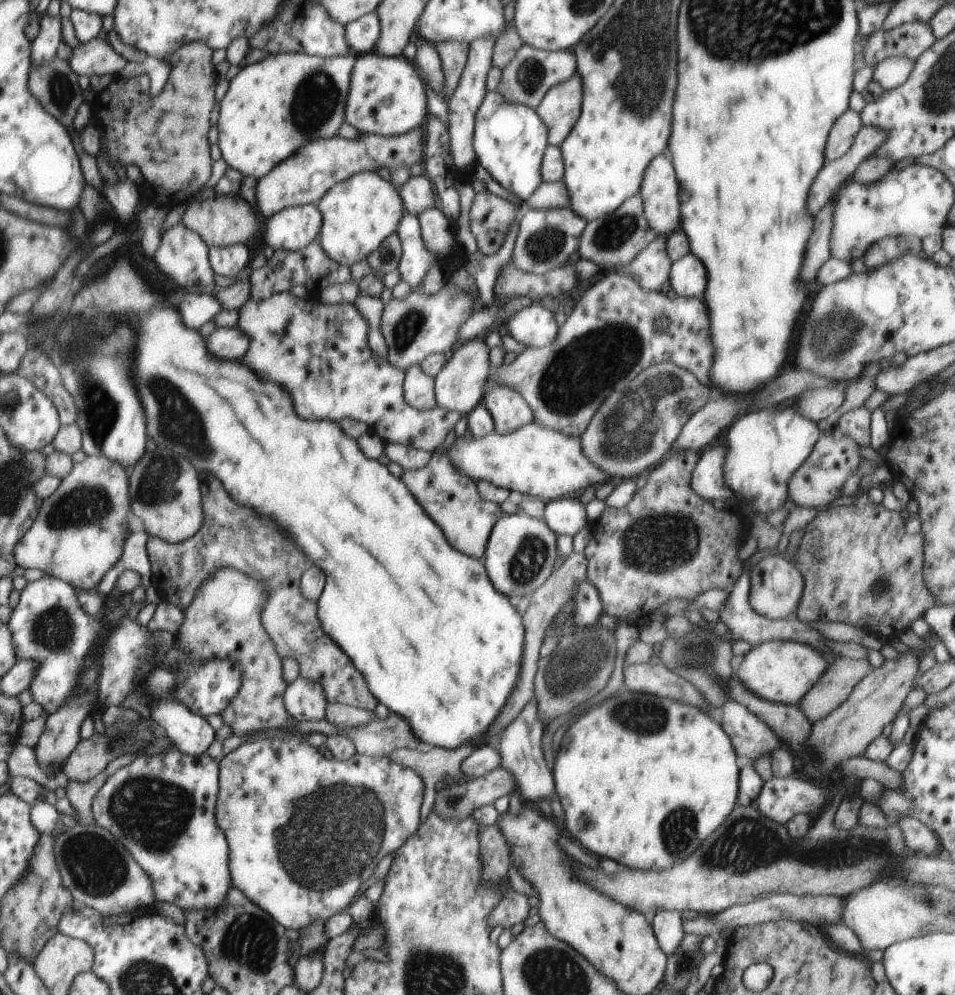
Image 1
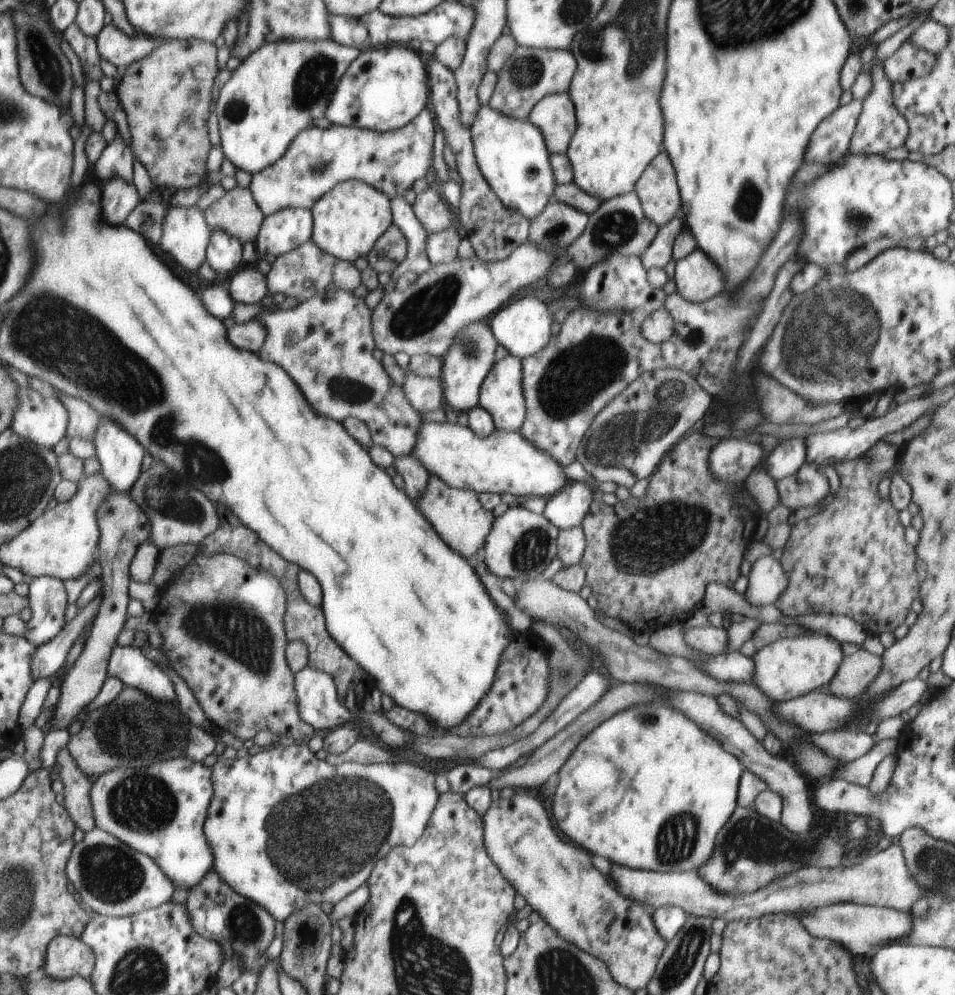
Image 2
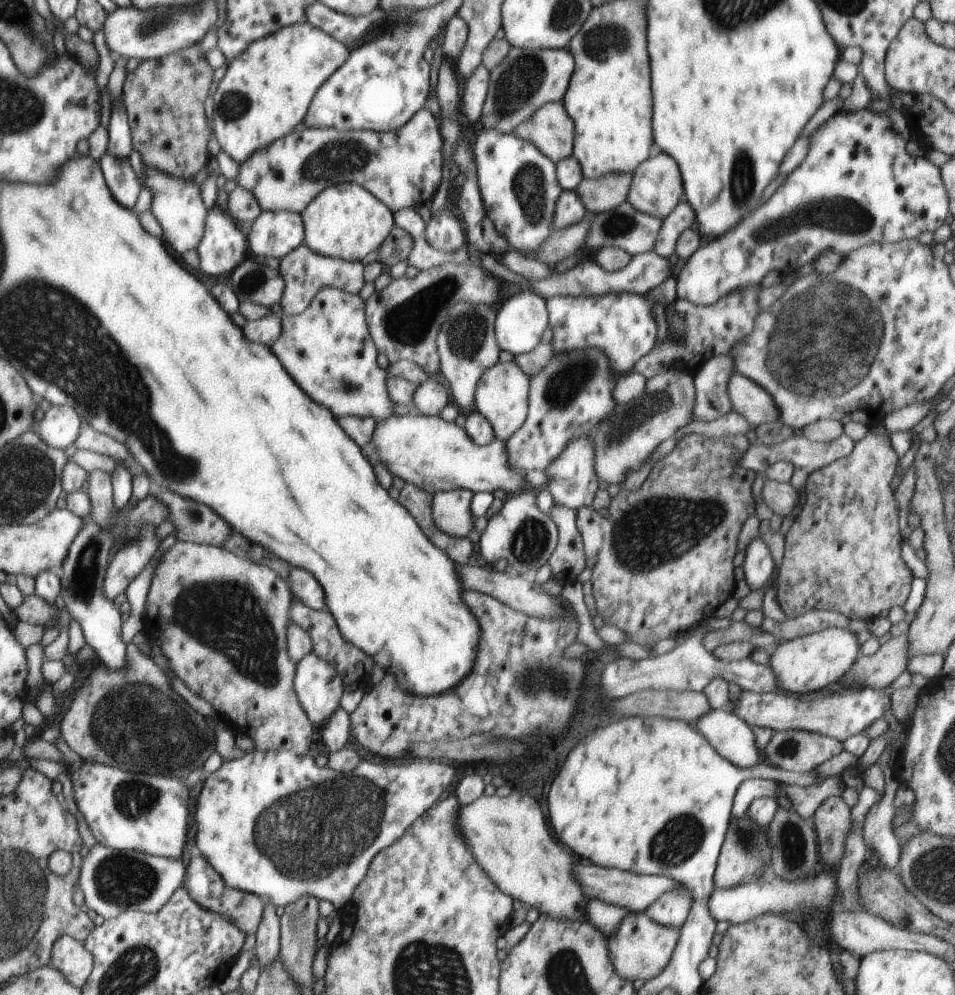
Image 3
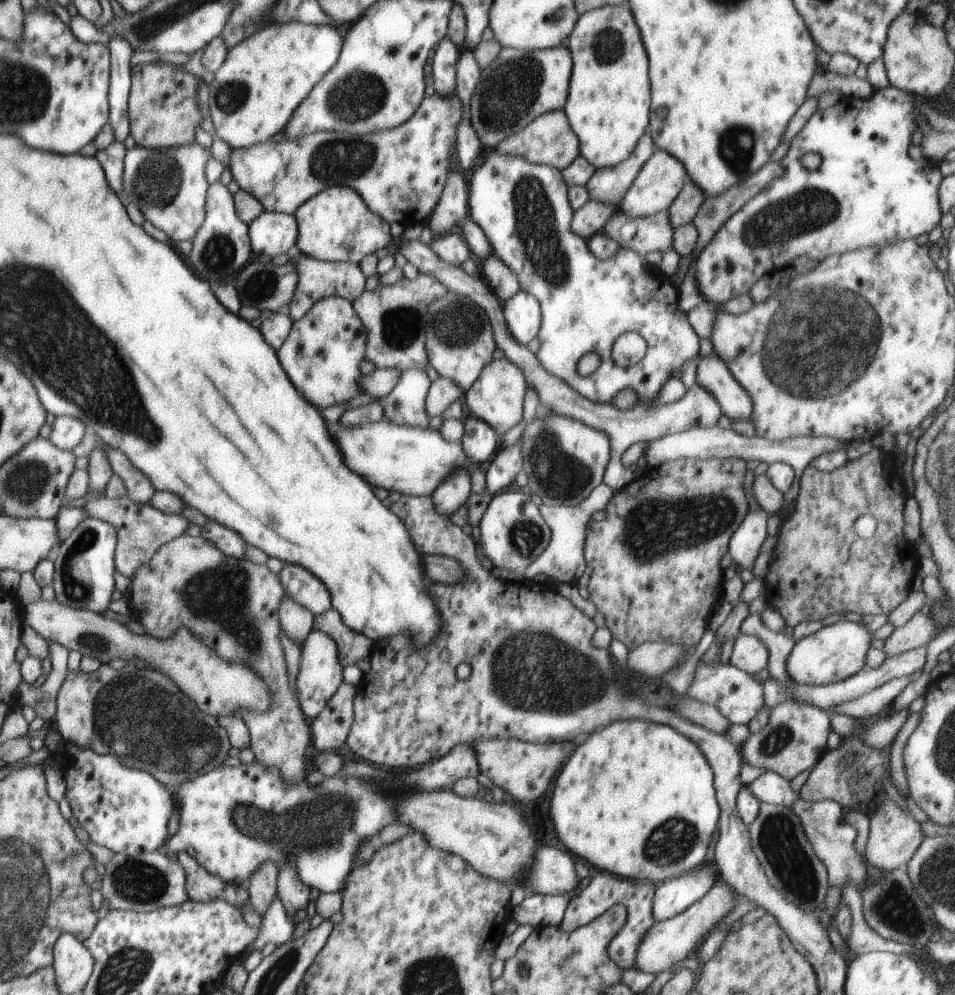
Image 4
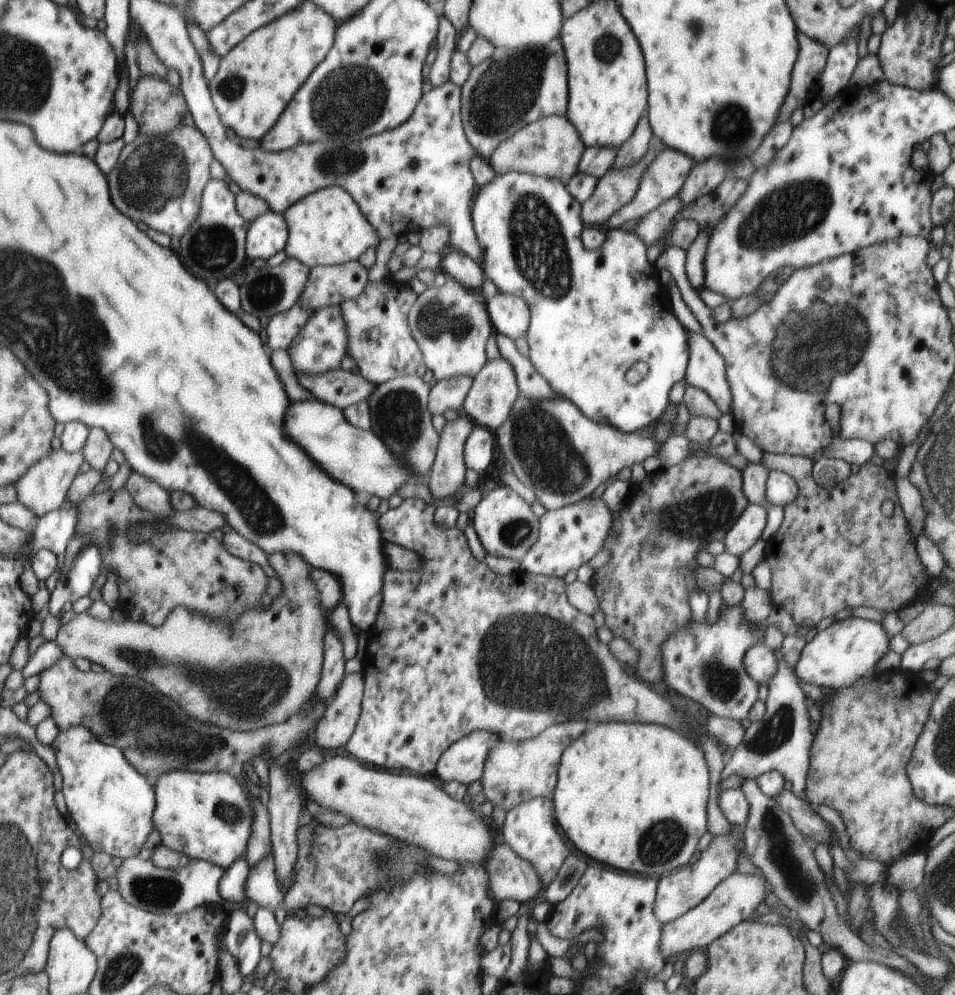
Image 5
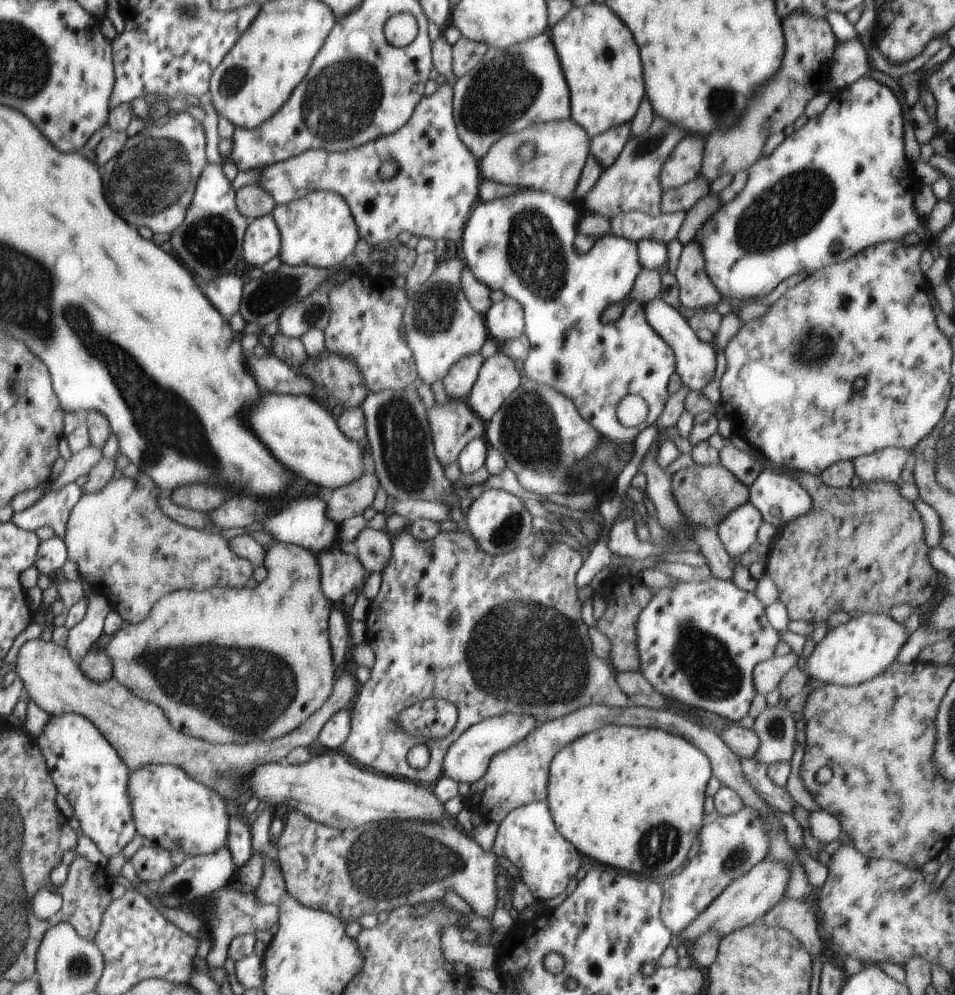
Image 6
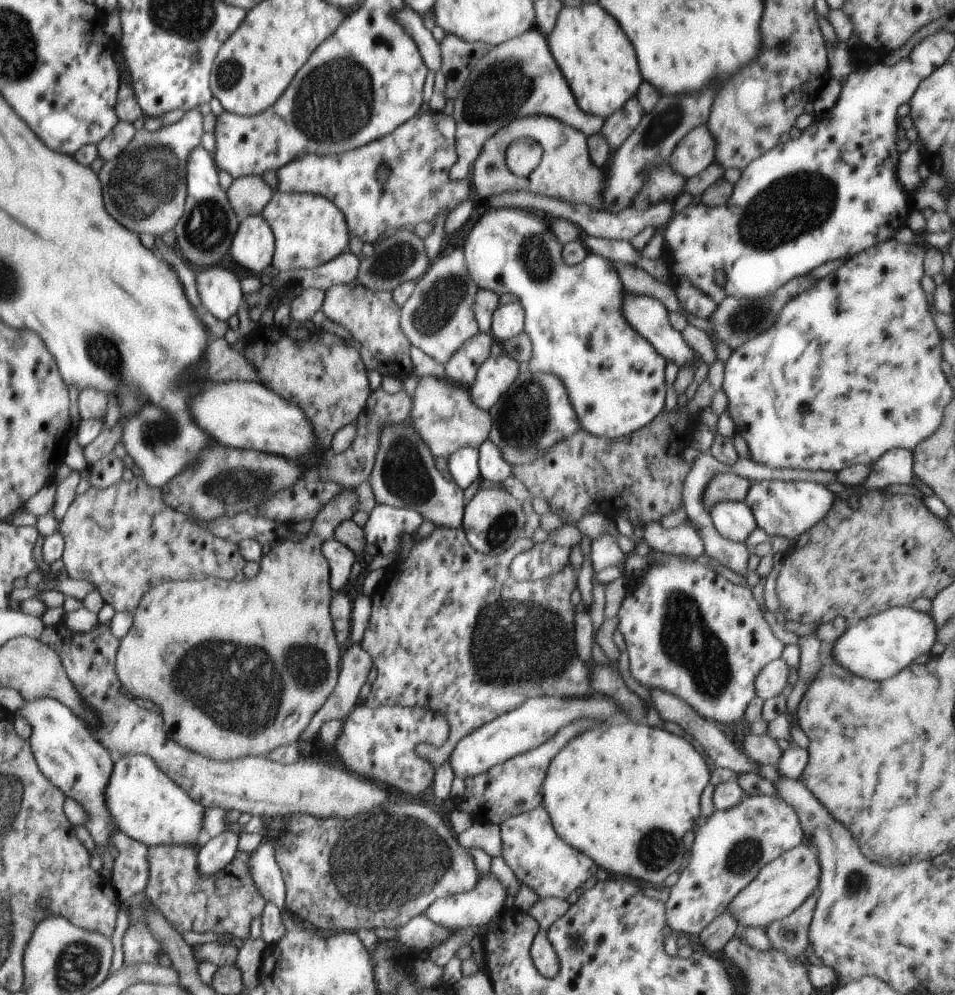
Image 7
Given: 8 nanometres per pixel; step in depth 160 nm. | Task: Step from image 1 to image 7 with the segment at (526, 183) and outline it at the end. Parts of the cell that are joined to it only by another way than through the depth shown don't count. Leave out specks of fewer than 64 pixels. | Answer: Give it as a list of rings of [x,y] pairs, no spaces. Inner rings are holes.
[[[492,207],[488,213],[484,214],[484,216],[474,224],[474,227],[468,232],[468,236],[465,236],[462,248],[468,274],[479,289],[494,292],[498,294],[498,297],[502,296],[502,294],[513,294],[519,298],[519,303],[525,312],[524,331],[528,334],[530,342],[532,342],[532,353],[530,360],[528,360],[528,370],[530,370],[530,372],[554,374],[554,376],[560,378],[560,381],[564,384],[564,388],[566,388],[566,392],[568,392],[568,399],[578,416],[578,421],[583,430],[586,430],[593,436],[604,437],[609,440],[620,440],[637,432],[640,428],[646,426],[646,424],[650,424],[660,412],[663,412],[667,391],[665,382],[667,361],[664,359],[664,356],[661,356],[656,351],[656,348],[654,348],[648,340],[640,336],[640,334],[626,322],[626,318],[622,316],[624,286],[622,285],[620,276],[618,276],[618,272],[616,272],[616,268],[611,264],[612,260],[602,258],[602,256],[598,256],[598,254],[590,253],[580,264],[568,266],[568,264],[562,260],[562,248],[564,248],[564,245],[560,244],[560,242],[556,240],[556,236],[552,234],[552,230],[550,230],[550,226],[548,226],[548,220],[538,213],[509,207]]]

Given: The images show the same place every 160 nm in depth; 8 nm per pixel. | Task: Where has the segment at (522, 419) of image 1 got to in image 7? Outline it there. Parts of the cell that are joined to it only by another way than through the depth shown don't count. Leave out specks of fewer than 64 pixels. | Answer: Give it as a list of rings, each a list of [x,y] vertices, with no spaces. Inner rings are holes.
[[[506,353],[490,356],[479,368],[474,384],[469,390],[477,408],[489,411],[515,384],[520,375],[519,364]]]

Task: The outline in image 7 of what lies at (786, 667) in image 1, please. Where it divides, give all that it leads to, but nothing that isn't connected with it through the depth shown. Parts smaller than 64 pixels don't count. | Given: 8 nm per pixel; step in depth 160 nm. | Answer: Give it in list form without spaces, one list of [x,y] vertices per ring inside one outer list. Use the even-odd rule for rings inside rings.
[[[910,605],[891,608],[848,625],[846,632],[829,647],[829,657],[858,678],[882,682],[913,664],[918,656],[930,652],[937,634],[930,614],[914,610]]]

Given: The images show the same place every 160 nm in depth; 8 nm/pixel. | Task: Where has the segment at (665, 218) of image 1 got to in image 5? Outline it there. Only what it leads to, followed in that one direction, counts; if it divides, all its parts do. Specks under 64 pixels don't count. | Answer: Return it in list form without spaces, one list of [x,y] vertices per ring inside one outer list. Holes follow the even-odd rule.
[[[667,147],[650,162],[650,166],[646,168],[646,172],[642,174],[640,185],[634,199],[620,211],[617,211],[608,222],[605,223],[604,229],[623,229],[624,224],[626,224],[628,220],[638,220],[650,212],[653,212],[655,209],[658,209],[658,206],[666,200],[678,196],[693,166],[694,162],[692,158],[688,158],[686,154],[682,154],[682,152],[678,152],[678,150]]]

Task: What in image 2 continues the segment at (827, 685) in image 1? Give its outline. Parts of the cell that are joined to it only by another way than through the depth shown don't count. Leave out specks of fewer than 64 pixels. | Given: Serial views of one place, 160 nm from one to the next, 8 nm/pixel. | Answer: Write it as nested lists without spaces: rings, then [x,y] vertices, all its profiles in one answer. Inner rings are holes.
[[[860,648],[854,654],[843,658],[826,689],[839,697],[860,698],[876,680],[882,667],[882,656]]]

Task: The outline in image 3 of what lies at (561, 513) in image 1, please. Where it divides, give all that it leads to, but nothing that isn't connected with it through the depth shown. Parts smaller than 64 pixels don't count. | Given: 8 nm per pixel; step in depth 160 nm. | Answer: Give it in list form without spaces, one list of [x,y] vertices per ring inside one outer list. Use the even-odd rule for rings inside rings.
[[[589,435],[572,440],[552,462],[552,466],[544,470],[544,474],[548,476],[548,484],[543,488],[552,496],[554,504],[570,510],[591,506],[599,490],[599,480],[594,472],[594,446]]]

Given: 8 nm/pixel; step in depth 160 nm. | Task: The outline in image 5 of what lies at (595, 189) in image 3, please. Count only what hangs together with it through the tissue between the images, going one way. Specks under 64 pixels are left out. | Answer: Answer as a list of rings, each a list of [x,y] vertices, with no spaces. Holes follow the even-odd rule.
[[[644,113],[644,116],[638,122],[638,126],[636,126],[636,130],[632,132],[632,136],[617,150],[612,169],[628,168],[628,166],[634,166],[636,162],[640,162],[649,152],[652,136],[653,132],[648,116]]]

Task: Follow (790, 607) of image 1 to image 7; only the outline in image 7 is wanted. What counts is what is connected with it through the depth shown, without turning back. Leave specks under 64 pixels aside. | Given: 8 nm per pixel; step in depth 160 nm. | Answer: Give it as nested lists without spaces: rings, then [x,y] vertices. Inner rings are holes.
[[[718,502],[710,510],[712,524],[726,540],[745,543],[756,530],[756,518],[752,510],[742,502]]]

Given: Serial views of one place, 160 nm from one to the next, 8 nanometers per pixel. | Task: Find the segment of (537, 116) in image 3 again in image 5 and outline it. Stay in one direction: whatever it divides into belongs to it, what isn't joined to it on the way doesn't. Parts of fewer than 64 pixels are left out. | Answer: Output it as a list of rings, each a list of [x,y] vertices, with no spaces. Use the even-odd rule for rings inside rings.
[[[551,115],[520,128],[514,136],[504,140],[492,154],[489,164],[498,174],[510,172],[510,170],[528,172],[528,174],[546,176],[546,178],[558,178],[562,184],[566,185],[578,173],[576,168],[584,152],[585,146],[567,116]]]

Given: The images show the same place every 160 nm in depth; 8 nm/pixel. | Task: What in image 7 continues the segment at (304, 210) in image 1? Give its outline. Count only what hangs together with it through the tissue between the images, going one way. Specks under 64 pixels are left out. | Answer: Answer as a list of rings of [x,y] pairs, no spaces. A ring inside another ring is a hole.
[[[261,215],[241,219],[230,246],[232,258],[257,276],[272,265],[275,237],[272,228]]]

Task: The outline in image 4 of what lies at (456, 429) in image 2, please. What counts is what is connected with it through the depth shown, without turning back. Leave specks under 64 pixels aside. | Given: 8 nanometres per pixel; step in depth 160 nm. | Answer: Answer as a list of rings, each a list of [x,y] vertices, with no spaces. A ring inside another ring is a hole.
[[[384,417],[379,422],[356,426],[356,428],[338,426],[332,432],[332,436],[344,456],[344,464],[352,472],[364,476],[364,480],[368,480],[370,486],[396,490],[402,494],[431,497],[434,490],[452,472],[456,472],[456,468],[466,468],[468,474],[472,474],[476,468],[485,469],[482,463],[472,462],[466,456],[461,440],[447,441],[442,437],[440,430],[431,426],[416,428],[416,426],[392,424]]]

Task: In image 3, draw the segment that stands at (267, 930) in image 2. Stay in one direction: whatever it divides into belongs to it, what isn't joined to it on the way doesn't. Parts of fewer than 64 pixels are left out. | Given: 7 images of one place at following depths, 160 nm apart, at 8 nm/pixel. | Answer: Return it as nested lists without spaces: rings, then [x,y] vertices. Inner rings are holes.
[[[197,852],[192,855],[190,864],[188,864],[183,888],[188,892],[190,898],[196,904],[202,906],[202,908],[218,912],[222,916],[228,916],[228,920],[234,926],[238,926],[238,930],[242,934],[245,934],[246,937],[250,936],[250,934],[257,936],[260,922],[262,922],[262,914],[264,914],[264,902],[262,898],[225,885],[218,872]]]

